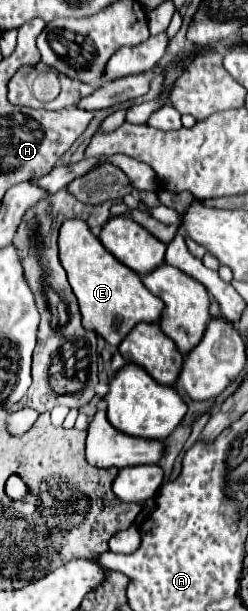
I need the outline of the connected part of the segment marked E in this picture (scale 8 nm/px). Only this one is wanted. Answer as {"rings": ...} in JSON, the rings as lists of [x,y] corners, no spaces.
{"rings":[[[79,218],[63,222],[59,230],[59,258],[79,300],[83,326],[101,334],[113,348],[123,342],[123,338],[135,328],[135,324],[157,322],[161,318],[163,300],[151,296],[151,292],[141,282],[141,276],[121,264],[91,232],[87,222]]]}

